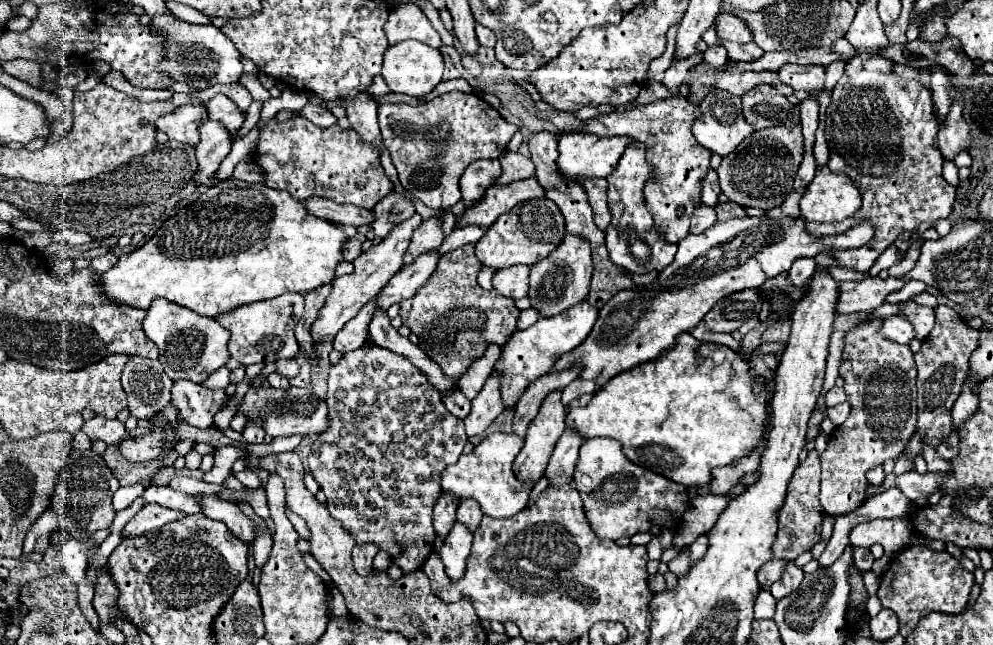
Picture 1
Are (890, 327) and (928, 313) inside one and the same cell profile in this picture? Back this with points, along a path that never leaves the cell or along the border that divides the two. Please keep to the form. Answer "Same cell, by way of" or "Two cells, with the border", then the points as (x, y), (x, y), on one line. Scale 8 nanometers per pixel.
Two cells, with the border (900, 314), (908, 318), (908, 320), (912, 323), (913, 329), (916, 331), (916, 339)

